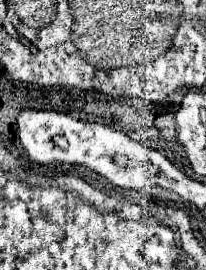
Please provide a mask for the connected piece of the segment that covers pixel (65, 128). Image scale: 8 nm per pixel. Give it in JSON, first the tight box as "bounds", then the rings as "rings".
{"bounds":[17,110,185,190],"rings":[[[23,110],[17,118],[17,134],[21,140],[21,146],[25,148],[27,156],[31,162],[35,164],[83,164],[87,168],[91,168],[93,172],[101,174],[103,178],[107,178],[113,186],[117,188],[127,188],[127,190],[145,190],[149,186],[157,186],[167,184],[167,176],[171,182],[175,182],[175,176],[185,176],[165,154],[139,144],[135,140],[131,140],[127,134],[121,134],[117,130],[111,130],[109,126],[97,124],[97,122],[83,122],[83,120],[75,120],[69,114],[63,112],[53,112],[53,110]]]}

